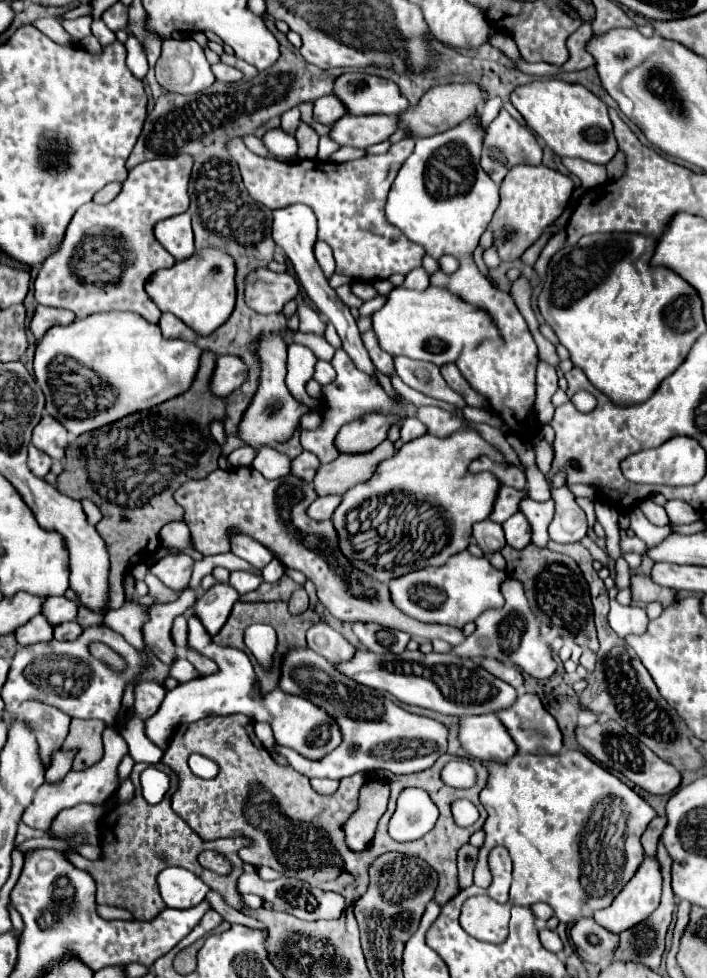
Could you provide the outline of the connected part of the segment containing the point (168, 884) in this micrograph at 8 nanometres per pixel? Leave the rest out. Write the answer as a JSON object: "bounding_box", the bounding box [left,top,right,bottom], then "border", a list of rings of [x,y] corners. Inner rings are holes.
{"bounding_box":[158,866,210,908],"border":[[[170,866],[158,874],[158,888],[168,908],[194,908],[210,890],[196,874],[186,868]]]}

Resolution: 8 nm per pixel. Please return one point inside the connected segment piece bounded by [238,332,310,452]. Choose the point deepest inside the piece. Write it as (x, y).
(271, 418)

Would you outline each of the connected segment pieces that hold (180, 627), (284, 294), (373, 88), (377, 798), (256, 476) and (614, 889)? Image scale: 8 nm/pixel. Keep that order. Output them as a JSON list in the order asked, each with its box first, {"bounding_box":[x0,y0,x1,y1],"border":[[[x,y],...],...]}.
[{"bounding_box":[172,616,188,650],"border":[[[178,616],[172,626],[172,640],[178,650],[186,648],[186,632],[188,632],[186,630],[186,616]]]},{"bounding_box":[244,268,298,314],"border":[[[256,268],[244,286],[246,304],[258,314],[282,312],[284,304],[298,294],[298,282],[290,274],[276,274],[268,268]]]},{"bounding_box":[332,72,408,116],"border":[[[346,72],[338,76],[332,94],[352,116],[398,116],[408,108],[408,100],[402,98],[398,86],[392,80],[384,80],[366,72]]]},{"bounding_box":[342,778,390,852],"border":[[[370,778],[362,784],[358,808],[350,814],[350,818],[342,826],[344,840],[350,850],[360,852],[364,850],[364,846],[368,846],[380,816],[386,812],[388,798],[390,798],[390,786],[386,780]]]},{"bounding_box":[174,468,466,646],"border":[[[218,468],[210,472],[204,480],[186,482],[174,492],[174,500],[184,508],[184,522],[190,528],[194,548],[204,556],[228,552],[230,546],[226,530],[238,528],[240,532],[256,538],[268,550],[272,550],[274,556],[286,568],[298,570],[308,580],[312,580],[322,606],[332,616],[344,622],[376,622],[386,628],[404,630],[414,638],[440,638],[450,646],[456,646],[466,640],[460,628],[444,624],[426,624],[402,614],[400,610],[396,610],[396,606],[392,606],[386,584],[368,578],[368,574],[356,570],[350,562],[344,562],[344,556],[336,548],[336,530],[332,522],[312,522],[306,516],[306,508],[316,498],[318,496],[312,490],[312,484],[300,482],[290,474],[280,480],[266,480],[254,468]]]},{"bounding_box":[474,750,656,924],"border":[[[564,750],[556,756],[518,752],[504,764],[490,760],[482,764],[488,770],[488,782],[480,792],[480,802],[488,812],[488,820],[484,824],[486,840],[474,868],[474,884],[482,888],[491,884],[492,874],[486,862],[488,852],[494,846],[504,846],[514,862],[514,882],[510,888],[512,904],[530,906],[546,902],[552,906],[558,920],[566,924],[584,916],[592,918],[598,908],[608,906],[644,860],[640,836],[650,820],[656,818],[654,808],[580,750]]]}]

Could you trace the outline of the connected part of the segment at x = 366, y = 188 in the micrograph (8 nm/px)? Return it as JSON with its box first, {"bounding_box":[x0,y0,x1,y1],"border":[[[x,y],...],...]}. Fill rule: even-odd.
{"bounding_box":[226,138,426,282],"border":[[[240,138],[228,140],[226,150],[236,160],[244,186],[252,200],[256,200],[258,204],[262,204],[270,210],[290,206],[290,204],[306,204],[312,208],[312,212],[318,218],[318,240],[326,242],[334,252],[336,274],[344,274],[354,282],[374,282],[374,280],[386,280],[392,274],[408,274],[414,268],[422,266],[422,258],[426,252],[418,244],[404,238],[404,234],[386,220],[386,212],[384,212],[390,186],[392,186],[400,166],[414,150],[412,138],[404,138],[404,140],[396,142],[394,146],[390,146],[390,150],[386,154],[364,156],[360,160],[342,162],[342,164],[326,162],[326,160],[318,160],[318,158],[298,160],[298,162],[280,162],[274,158],[262,158],[262,156],[250,152]]]}

